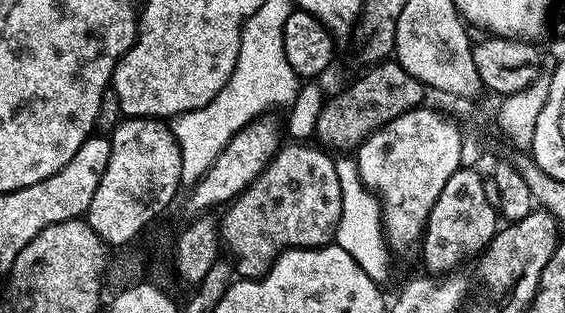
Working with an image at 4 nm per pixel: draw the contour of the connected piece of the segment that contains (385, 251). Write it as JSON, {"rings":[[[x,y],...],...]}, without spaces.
{"rings":[[[338,159],[337,173],[339,174],[339,190],[343,194],[343,210],[339,214],[335,242],[340,248],[347,250],[347,254],[351,254],[351,258],[355,258],[355,262],[359,262],[361,269],[372,280],[383,282],[389,272],[391,252],[385,243],[381,223],[381,202],[362,182],[356,159]]]}

